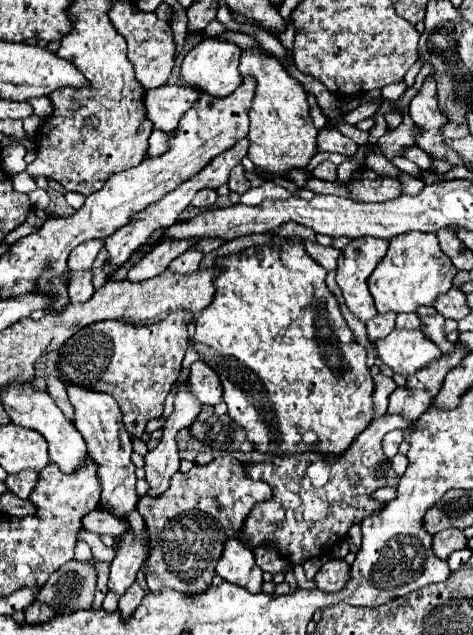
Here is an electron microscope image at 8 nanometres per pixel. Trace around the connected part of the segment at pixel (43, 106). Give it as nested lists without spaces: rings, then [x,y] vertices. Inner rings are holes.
[[[44,96],[42,98],[34,98],[34,100],[28,100],[32,106],[34,106],[34,114],[40,116],[40,118],[48,118],[50,112],[52,112],[52,104],[50,100],[46,100]]]

